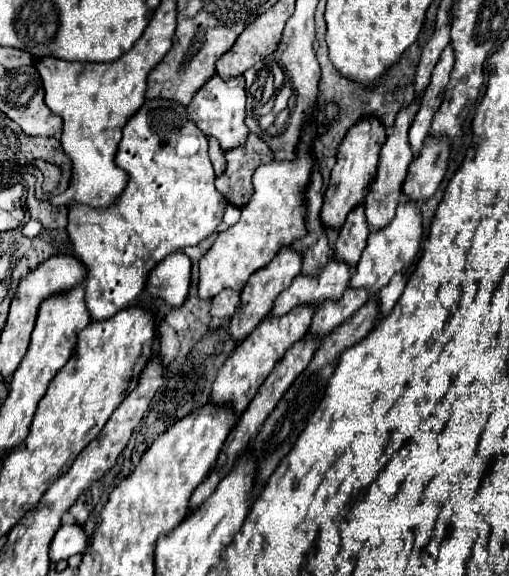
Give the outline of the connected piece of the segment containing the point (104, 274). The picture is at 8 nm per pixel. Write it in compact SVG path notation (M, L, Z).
M146 99L142 109L138 109L138 113L124 127L124 137L116 153L116 165L130 175L130 181L114 207L92 209L88 205L70 205L68 209L66 229L74 253L80 255L88 269L86 307L94 321L104 321L134 305L146 287L150 271L170 253L198 245L212 235L222 221L224 207L228 205L228 201L214 187L216 177L208 159L206 135L196 125L192 127L186 117L186 107L174 101Z

